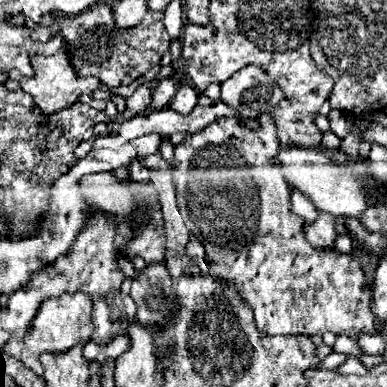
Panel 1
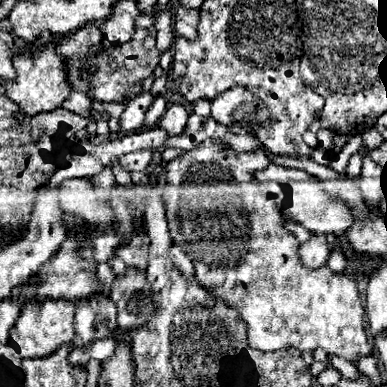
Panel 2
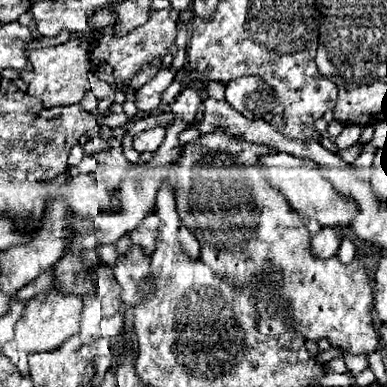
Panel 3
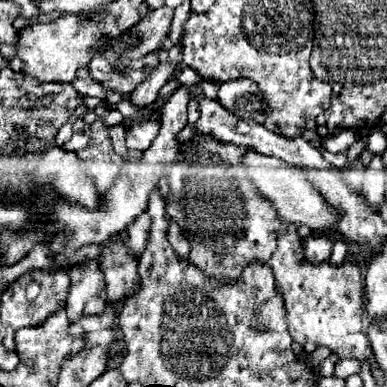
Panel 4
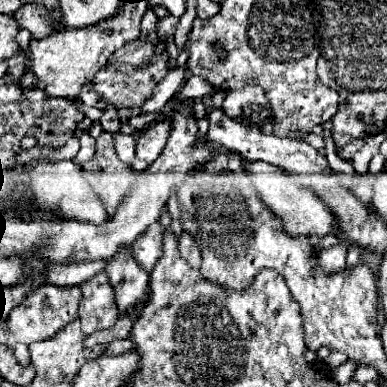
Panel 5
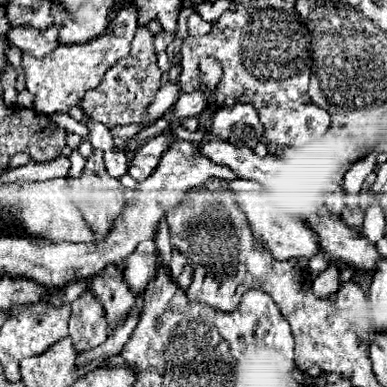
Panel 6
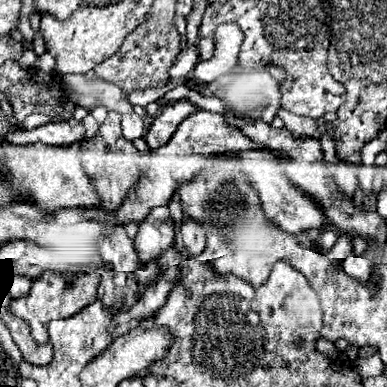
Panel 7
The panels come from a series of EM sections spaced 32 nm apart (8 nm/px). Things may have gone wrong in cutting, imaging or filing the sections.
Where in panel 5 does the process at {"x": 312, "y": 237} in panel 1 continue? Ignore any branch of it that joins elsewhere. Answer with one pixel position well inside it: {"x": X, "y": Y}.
{"x": 334, "y": 261}

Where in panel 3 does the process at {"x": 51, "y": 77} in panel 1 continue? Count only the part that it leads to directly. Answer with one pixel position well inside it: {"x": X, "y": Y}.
{"x": 61, "y": 75}

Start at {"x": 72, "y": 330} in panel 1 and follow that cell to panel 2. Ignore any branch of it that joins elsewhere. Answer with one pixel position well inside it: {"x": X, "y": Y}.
{"x": 44, "y": 325}

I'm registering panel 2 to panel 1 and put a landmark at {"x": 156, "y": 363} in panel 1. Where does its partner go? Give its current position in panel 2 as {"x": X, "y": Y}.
{"x": 138, "y": 368}

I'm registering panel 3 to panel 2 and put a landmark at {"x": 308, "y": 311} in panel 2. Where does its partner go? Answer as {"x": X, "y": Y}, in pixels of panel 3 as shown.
{"x": 313, "y": 300}

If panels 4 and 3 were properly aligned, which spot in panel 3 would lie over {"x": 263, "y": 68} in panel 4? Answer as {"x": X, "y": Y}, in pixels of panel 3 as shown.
{"x": 269, "y": 67}

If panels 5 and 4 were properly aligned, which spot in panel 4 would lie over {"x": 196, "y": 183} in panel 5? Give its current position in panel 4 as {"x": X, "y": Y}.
{"x": 187, "y": 173}

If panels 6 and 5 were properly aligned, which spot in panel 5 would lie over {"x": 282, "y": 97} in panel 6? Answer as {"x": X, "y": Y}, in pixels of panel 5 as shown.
{"x": 290, "y": 77}

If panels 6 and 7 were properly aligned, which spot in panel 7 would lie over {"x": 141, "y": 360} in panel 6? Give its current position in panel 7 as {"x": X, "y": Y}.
{"x": 170, "y": 328}

